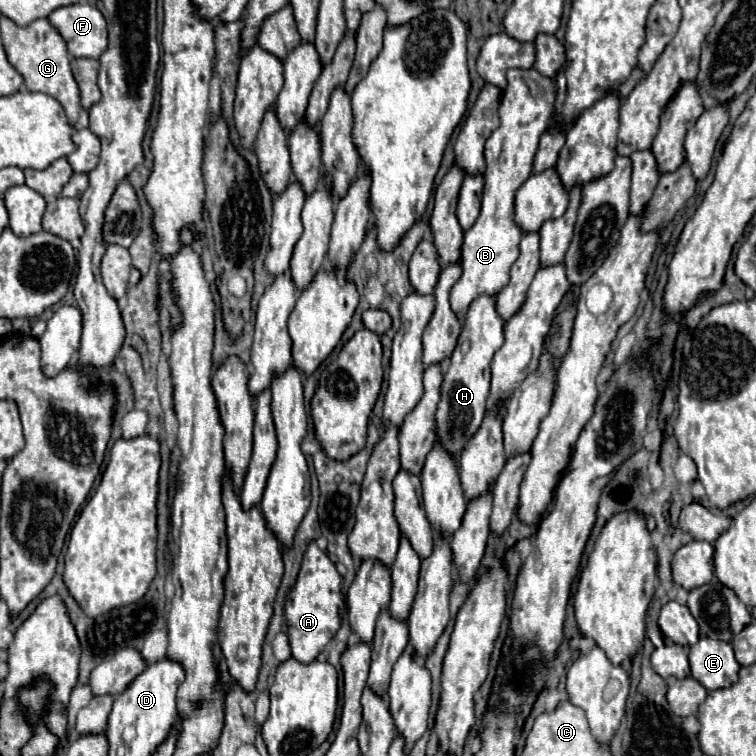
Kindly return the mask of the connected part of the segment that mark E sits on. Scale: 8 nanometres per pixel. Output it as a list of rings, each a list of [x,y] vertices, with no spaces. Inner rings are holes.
[[[700,638],[690,648],[690,668],[692,676],[706,690],[720,690],[736,684],[740,664],[734,658],[730,642]]]

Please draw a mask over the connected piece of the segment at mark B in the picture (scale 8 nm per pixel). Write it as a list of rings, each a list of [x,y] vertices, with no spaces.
[[[520,70],[510,72],[510,82],[502,92],[502,102],[500,102],[500,126],[490,134],[484,148],[486,172],[484,172],[482,210],[476,224],[464,234],[464,244],[460,254],[462,276],[450,292],[450,306],[460,322],[466,320],[466,312],[472,300],[476,300],[478,296],[496,296],[500,288],[508,284],[508,272],[518,256],[518,244],[522,240],[522,232],[512,220],[514,194],[524,184],[524,180],[528,180],[528,176],[532,174],[532,158],[538,150],[538,140],[552,118],[552,108],[556,98],[554,80],[540,78],[538,86],[544,88],[544,92],[538,98],[534,98],[528,92],[526,76],[520,74],[524,72]]]

